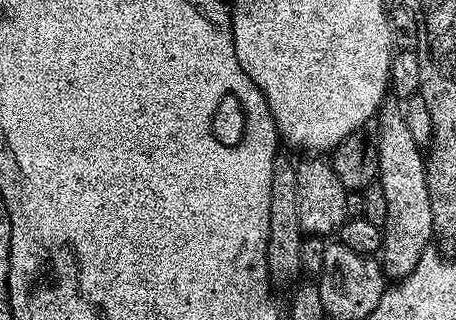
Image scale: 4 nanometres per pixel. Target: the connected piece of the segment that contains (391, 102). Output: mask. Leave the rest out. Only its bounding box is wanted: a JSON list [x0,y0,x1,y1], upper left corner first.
[377,96,436,279]

